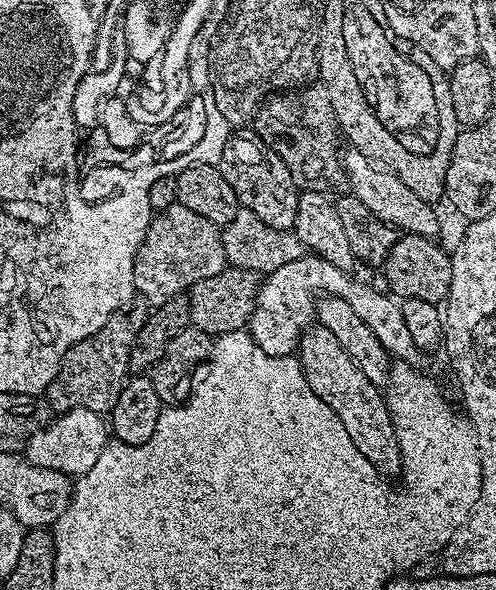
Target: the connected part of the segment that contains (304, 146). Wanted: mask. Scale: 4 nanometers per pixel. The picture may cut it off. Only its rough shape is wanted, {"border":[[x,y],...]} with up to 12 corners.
{"border":[[328,89],[306,90],[306,131],[282,151],[303,191],[343,186]]}

